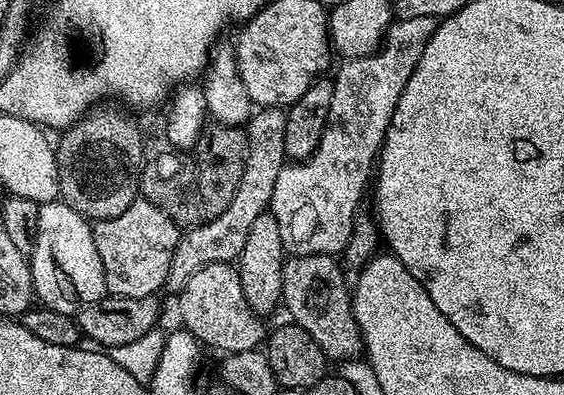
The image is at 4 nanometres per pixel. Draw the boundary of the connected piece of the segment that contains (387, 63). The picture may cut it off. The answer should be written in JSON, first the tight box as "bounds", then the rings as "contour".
{"bounds":[270,17,437,257],"contour":[[[435,17],[393,20],[376,52],[345,60],[344,66],[334,73],[334,99],[330,99],[330,115],[326,119],[326,127],[314,155],[304,161],[285,164],[284,169],[278,171],[278,179],[274,182],[270,212],[278,221],[281,241],[289,254],[298,257],[323,253],[343,254],[350,241],[352,225],[361,212],[360,199],[364,195],[364,188],[367,185],[369,188],[373,180],[374,166],[377,164],[380,148],[384,146],[384,136],[390,127],[394,107],[398,107],[398,99],[410,75],[414,75],[414,67],[418,67],[418,59],[422,59],[422,51],[426,51],[426,43],[434,35],[437,24]]]}

